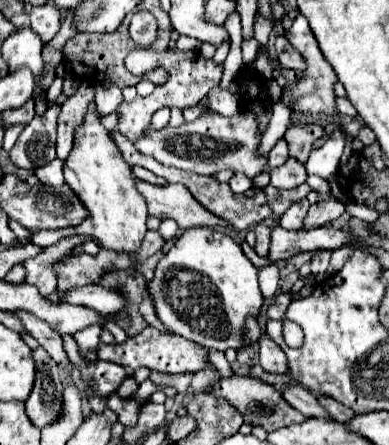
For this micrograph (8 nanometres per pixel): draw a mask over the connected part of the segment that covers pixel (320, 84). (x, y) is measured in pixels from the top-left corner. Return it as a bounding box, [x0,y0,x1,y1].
[282,16,338,116]

